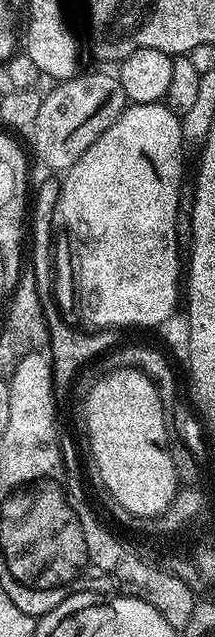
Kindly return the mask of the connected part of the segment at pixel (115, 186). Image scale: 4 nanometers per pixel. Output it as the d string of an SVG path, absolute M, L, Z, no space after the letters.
M146 103L145 105L129 104L120 118L96 140L86 152L77 159L63 174L58 202L58 217L64 220L66 228L72 232L72 245L76 248L76 273L80 276L80 297L84 300L84 317L89 326L100 331L120 331L123 325L137 325L140 329L148 329L151 325L160 327L164 321L170 319L177 312L176 300L182 297L182 246L180 237L176 234L176 216L178 215L178 199L180 198L180 184L183 183L184 148L186 142L182 135L180 117L171 113L164 103Z

